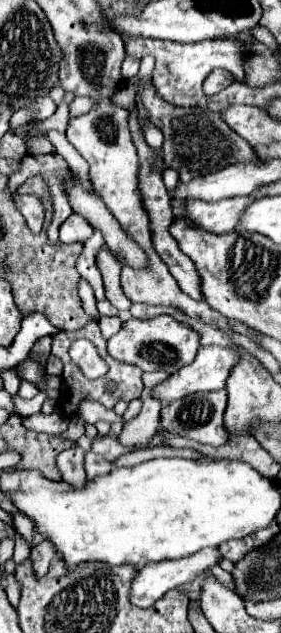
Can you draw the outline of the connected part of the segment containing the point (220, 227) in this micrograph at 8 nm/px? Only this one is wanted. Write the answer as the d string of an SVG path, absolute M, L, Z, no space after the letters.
M253 195L231 197L231 199L213 201L213 203L203 201L203 199L189 199L185 205L185 217L207 231L229 233L239 225L243 211L253 201L255 201Z

